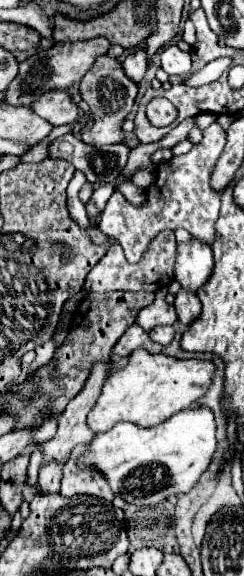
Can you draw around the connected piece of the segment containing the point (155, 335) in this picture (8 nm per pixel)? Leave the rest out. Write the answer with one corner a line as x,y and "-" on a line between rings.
156,327
156,329
150,329
150,339
152,341
158,341
162,347
170,345
172,337
174,337
174,327

